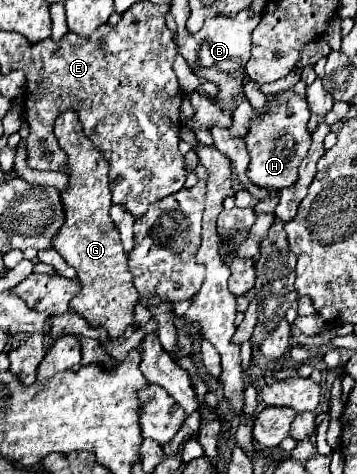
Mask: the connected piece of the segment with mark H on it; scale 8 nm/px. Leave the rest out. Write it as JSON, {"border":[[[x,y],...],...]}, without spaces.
{"border":[[[247,81],[243,87],[243,95],[253,103],[253,107],[263,113],[263,121],[259,125],[251,125],[251,133],[245,137],[247,151],[251,155],[251,163],[247,167],[247,177],[265,189],[281,189],[291,187],[297,181],[297,169],[303,157],[307,155],[307,149],[311,145],[311,133],[307,133],[307,121],[309,121],[309,109],[307,101],[301,95],[295,95],[293,91],[283,91],[275,97],[271,107],[267,108],[267,99],[273,99],[271,95],[263,95],[259,91],[259,85],[253,81]]]}

